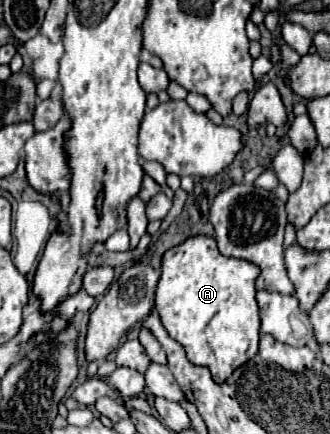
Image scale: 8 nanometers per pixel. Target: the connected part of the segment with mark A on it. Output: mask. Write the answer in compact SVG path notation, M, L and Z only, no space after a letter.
M191 236L179 246L169 248L161 260L161 278L155 292L155 308L171 338L187 352L195 366L205 366L217 384L223 384L235 368L257 354L259 346L259 308L255 300L255 280L259 268L247 260L221 256L217 242L211 236Z

